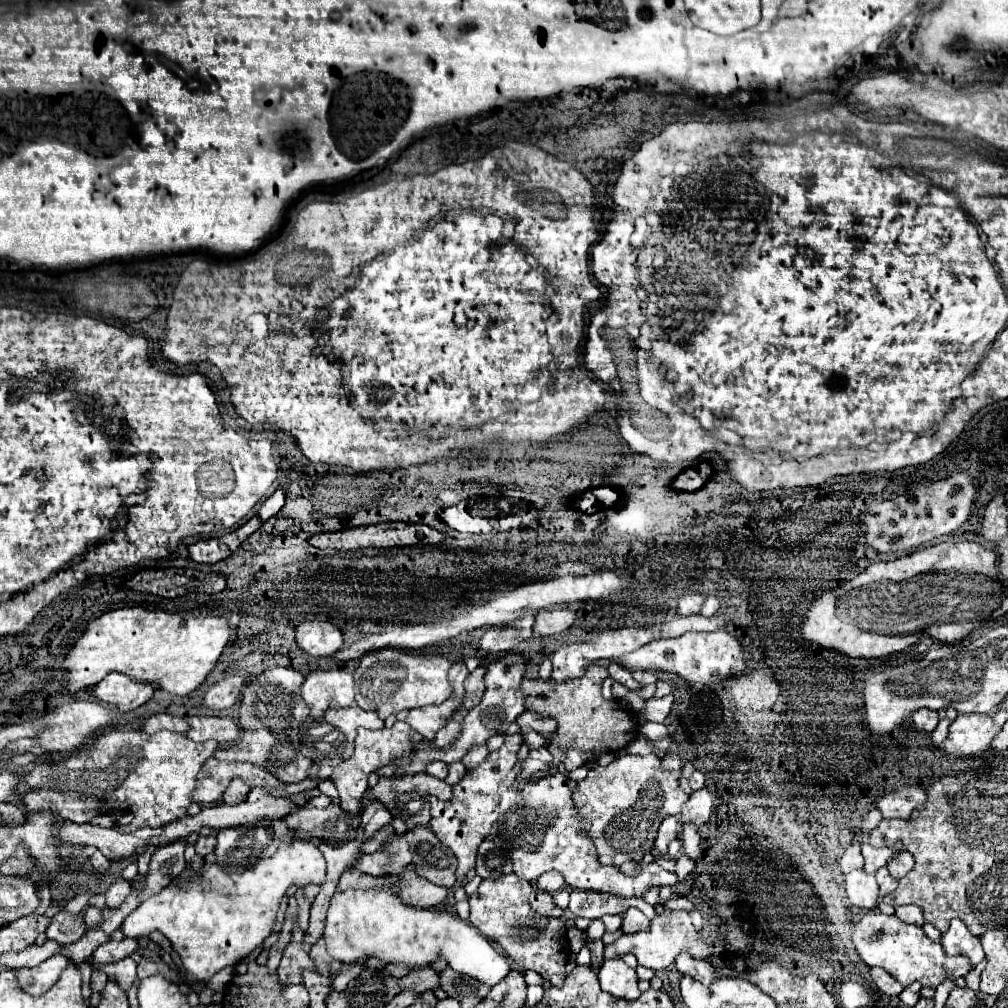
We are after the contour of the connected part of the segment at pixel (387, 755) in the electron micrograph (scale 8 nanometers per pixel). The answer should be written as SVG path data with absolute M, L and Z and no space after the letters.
M395 722L391 728L381 728L381 730L367 730L367 728L359 728L357 738L355 738L355 752L351 758L343 760L331 774L331 782L337 786L339 790L339 798L341 798L341 808L345 812L351 814L359 814L361 808L361 796L367 790L367 776L371 772L375 772L377 768L389 764L395 758L401 756L409 756L411 754L411 744L409 744L409 734L413 732L411 726L407 726L407 722Z

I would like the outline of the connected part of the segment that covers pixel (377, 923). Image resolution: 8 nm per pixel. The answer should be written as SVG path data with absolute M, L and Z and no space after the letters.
M391 886L335 892L331 908L327 910L323 938L331 958L343 964L361 964L367 958L379 958L383 964L403 964L409 970L425 970L437 960L445 960L455 972L471 976L485 986L495 986L511 970L509 960L497 954L477 928L447 912L407 906Z

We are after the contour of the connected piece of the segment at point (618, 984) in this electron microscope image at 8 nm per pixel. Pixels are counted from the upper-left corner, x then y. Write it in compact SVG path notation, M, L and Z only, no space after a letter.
M621 958L605 960L599 970L599 984L605 992L613 994L615 998L625 1000L637 1000L641 996L637 988L637 974L633 968L629 968Z

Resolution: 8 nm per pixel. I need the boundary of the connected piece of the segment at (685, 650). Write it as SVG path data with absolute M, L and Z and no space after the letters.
M723 630L687 632L679 638L653 640L649 644L645 644L643 648L627 654L627 660L617 660L617 664L627 668L629 672L635 672L635 670L673 672L689 682L699 682L699 684L715 684L715 682L727 680L729 676L735 676L737 672L743 672L747 668L745 650L741 648L739 640Z

